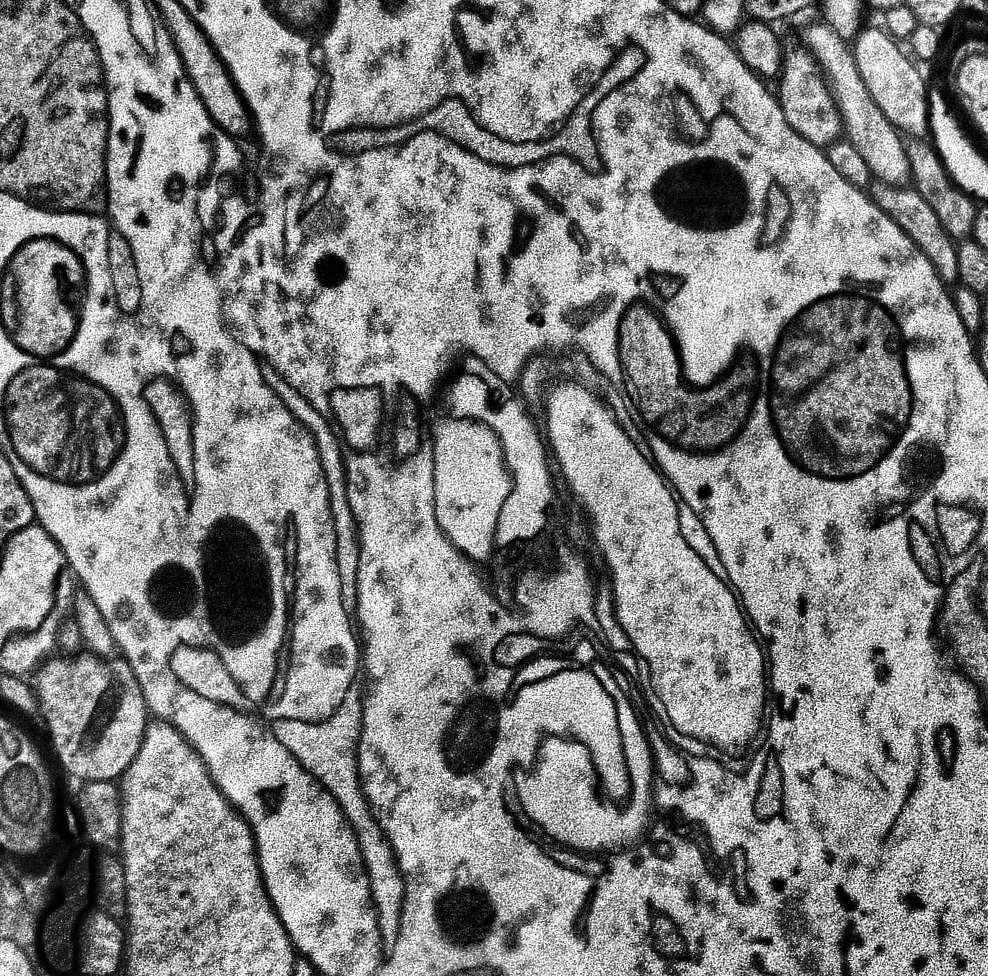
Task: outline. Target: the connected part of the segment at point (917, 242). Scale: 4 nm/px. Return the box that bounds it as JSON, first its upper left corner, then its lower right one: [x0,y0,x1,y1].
[870,183,960,286]

